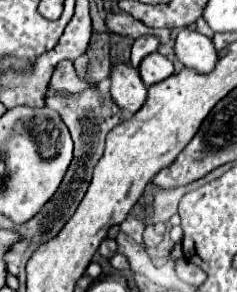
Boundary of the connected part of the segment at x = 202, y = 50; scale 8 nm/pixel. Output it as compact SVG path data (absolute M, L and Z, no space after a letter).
M182 29L178 33L174 53L186 69L194 69L198 73L210 73L218 57L212 39L192 29Z

